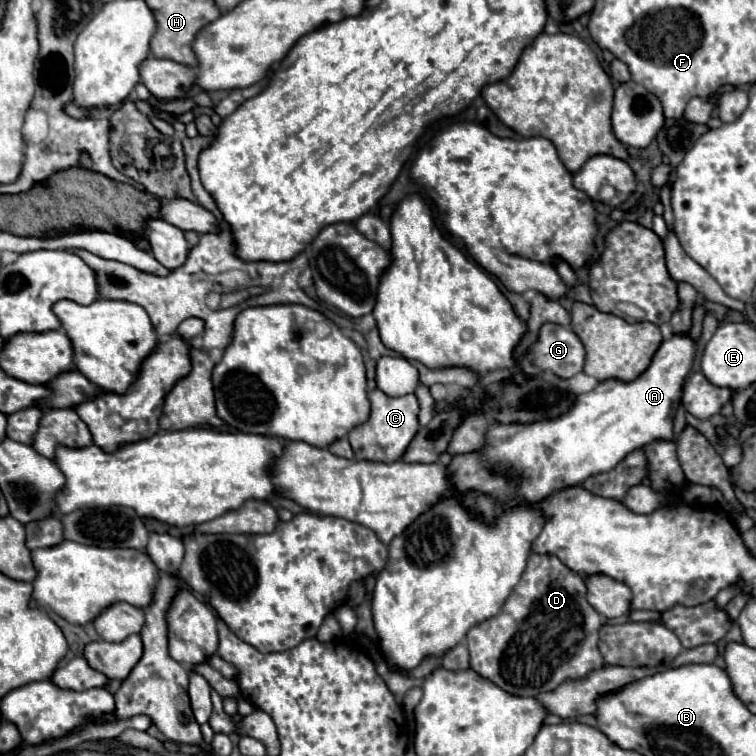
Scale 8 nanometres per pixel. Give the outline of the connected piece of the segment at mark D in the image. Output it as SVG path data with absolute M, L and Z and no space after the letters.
M530 553L526 569L500 613L468 631L470 669L520 697L552 691L566 677L578 679L604 665L598 651L600 625L602 617L586 601L584 579L554 555Z

